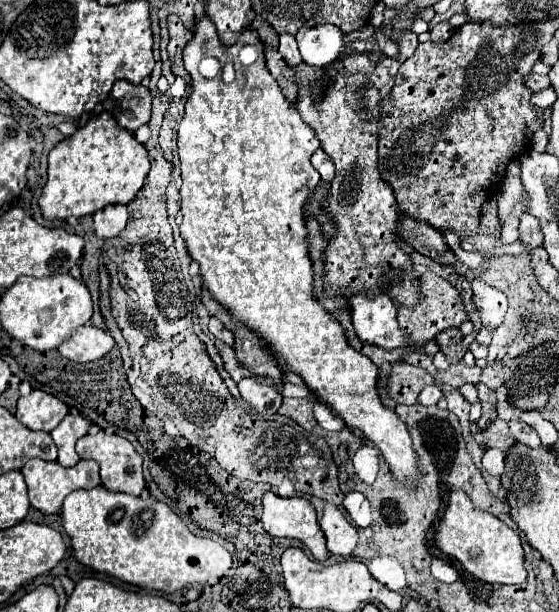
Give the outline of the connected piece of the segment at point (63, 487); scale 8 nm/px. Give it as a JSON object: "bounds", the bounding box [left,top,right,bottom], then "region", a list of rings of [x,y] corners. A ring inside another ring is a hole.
{"bounds":[21,458,99,514],"region":[[[41,458],[29,460],[23,468],[21,474],[27,482],[27,492],[29,492],[29,502],[33,508],[37,508],[43,514],[57,514],[61,510],[63,498],[79,488],[95,488],[99,486],[99,464],[95,460],[81,460],[73,468],[63,468],[57,462],[45,462]]]}

